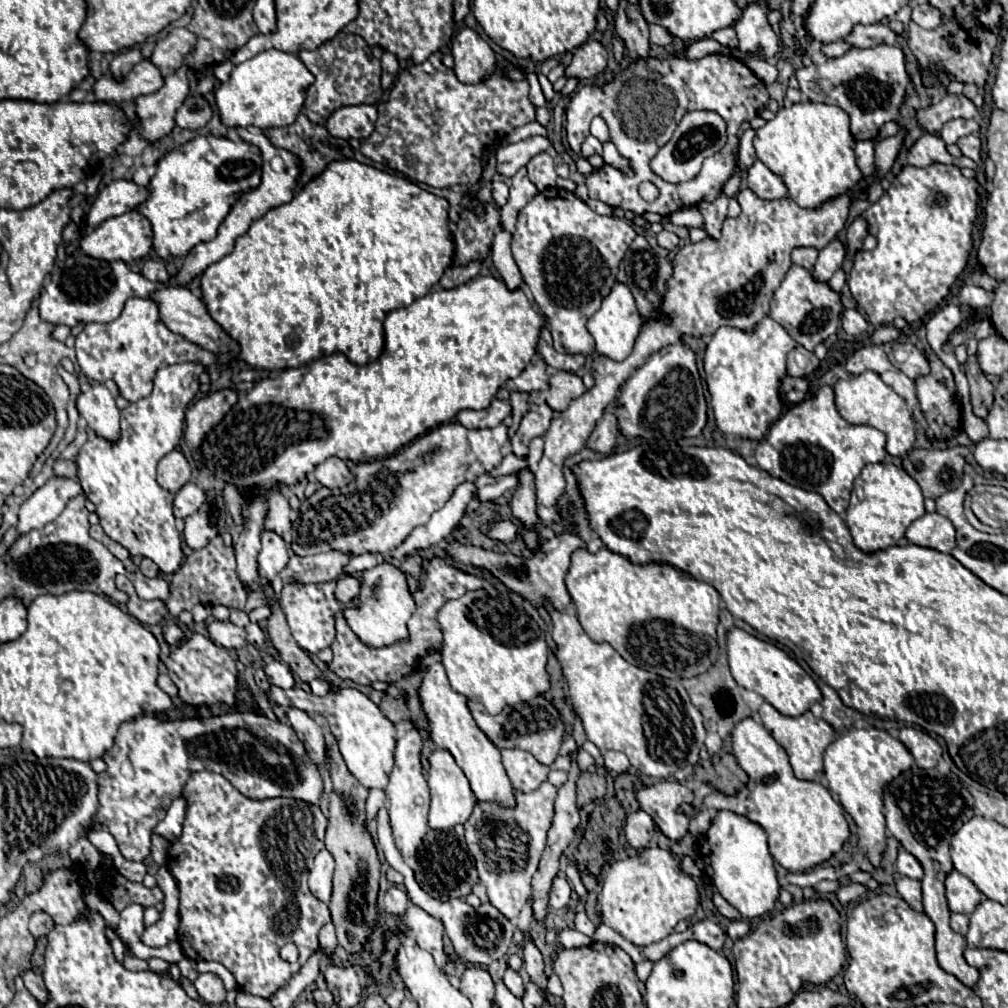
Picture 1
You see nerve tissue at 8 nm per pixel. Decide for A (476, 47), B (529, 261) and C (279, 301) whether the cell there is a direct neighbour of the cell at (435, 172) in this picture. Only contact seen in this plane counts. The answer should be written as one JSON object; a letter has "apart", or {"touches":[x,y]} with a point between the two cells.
{"A":{"touches":[471,83]},"B":"apart","C":{"touches":[408,178]}}

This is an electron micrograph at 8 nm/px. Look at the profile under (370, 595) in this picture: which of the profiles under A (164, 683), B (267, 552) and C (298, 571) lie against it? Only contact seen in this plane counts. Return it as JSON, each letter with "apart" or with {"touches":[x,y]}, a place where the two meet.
{"A":"apart","B":"apart","C":"apart"}

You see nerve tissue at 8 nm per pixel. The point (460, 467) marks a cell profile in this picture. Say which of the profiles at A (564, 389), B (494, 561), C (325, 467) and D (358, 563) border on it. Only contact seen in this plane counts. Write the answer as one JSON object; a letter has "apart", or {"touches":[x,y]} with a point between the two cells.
{"A":"apart","B":"apart","C":{"touches":[347,483]},"D":{"touches":[370,551]}}

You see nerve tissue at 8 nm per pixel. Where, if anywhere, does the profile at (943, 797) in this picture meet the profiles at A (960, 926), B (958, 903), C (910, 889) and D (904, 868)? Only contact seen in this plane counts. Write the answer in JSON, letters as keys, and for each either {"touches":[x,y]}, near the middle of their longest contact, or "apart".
{"A":{"touches":[953,929]},"B":{"touches":[945,892]},"C":{"touches":[921,896]},"D":{"touches":[916,859]}}

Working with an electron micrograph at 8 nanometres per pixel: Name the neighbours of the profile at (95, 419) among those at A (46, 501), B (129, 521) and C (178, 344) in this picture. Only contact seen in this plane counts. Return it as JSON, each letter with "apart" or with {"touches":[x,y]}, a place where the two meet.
{"A":"apart","B":{"touches":[105,437]},"C":{"touches":[98,382]}}

